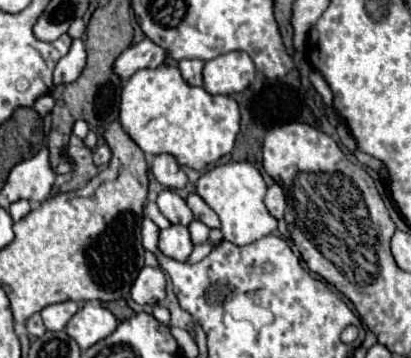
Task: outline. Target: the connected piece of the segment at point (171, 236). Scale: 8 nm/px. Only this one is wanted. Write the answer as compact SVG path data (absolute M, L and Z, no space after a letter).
M170 225L168 229L160 231L160 239L158 239L158 249L172 259L178 261L186 261L188 255L192 253L192 239L188 233L188 227L184 225Z

